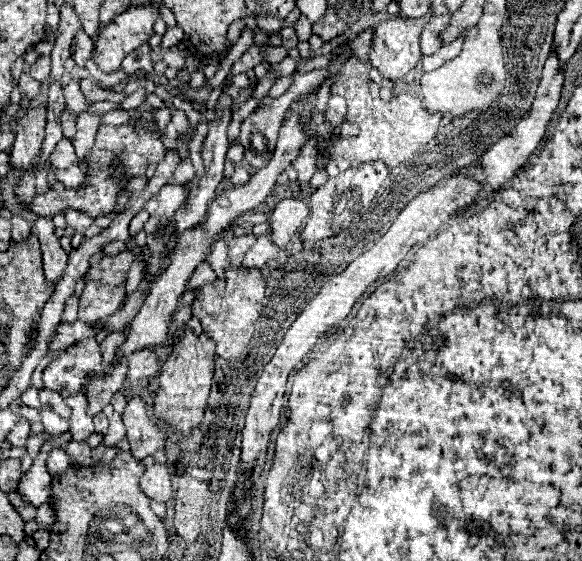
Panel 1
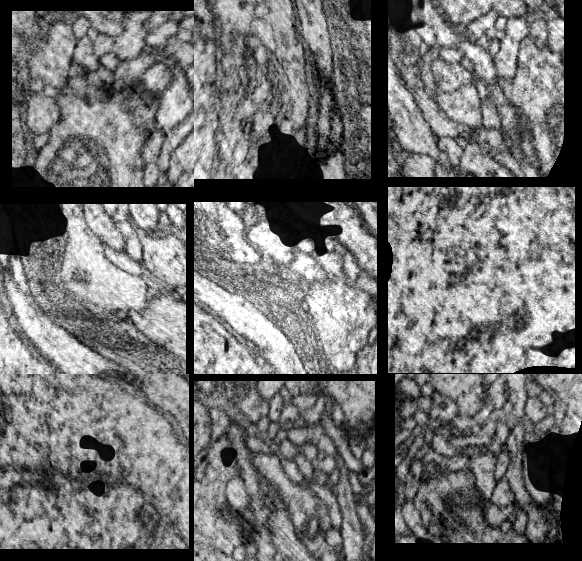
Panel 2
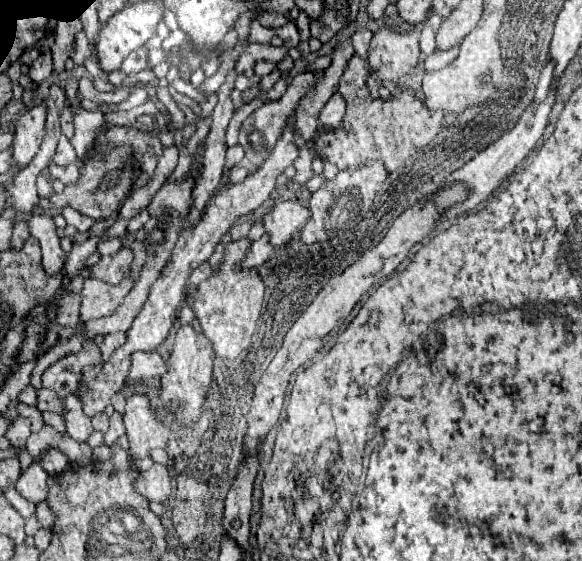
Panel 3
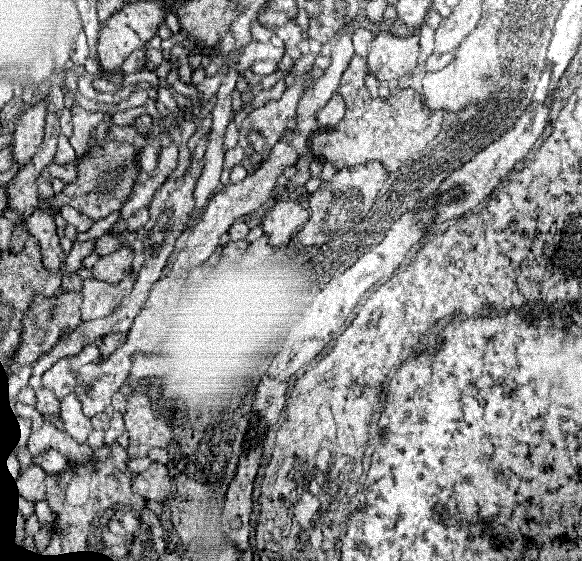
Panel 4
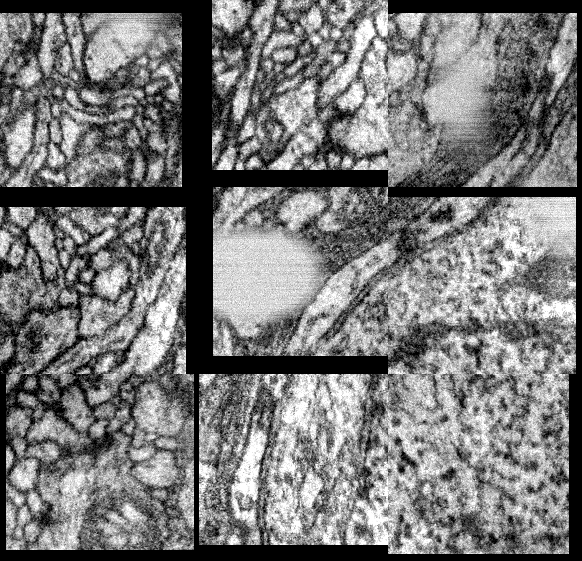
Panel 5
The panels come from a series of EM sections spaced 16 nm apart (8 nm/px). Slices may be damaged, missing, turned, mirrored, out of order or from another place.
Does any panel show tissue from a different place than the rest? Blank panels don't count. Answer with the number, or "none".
none

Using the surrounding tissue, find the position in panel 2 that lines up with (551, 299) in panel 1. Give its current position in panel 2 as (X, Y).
(27, 466)

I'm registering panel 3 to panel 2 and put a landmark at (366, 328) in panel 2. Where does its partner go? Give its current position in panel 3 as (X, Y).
(203, 318)

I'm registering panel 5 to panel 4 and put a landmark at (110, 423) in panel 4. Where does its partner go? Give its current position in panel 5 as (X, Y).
(115, 413)

